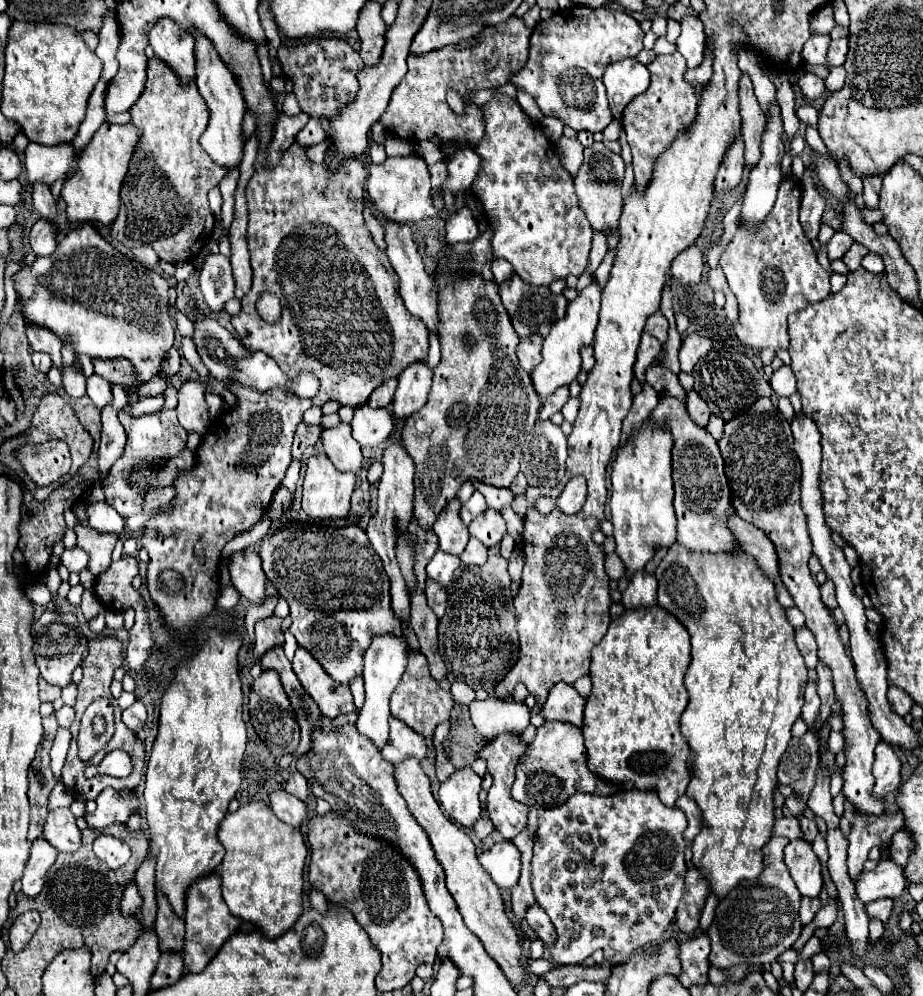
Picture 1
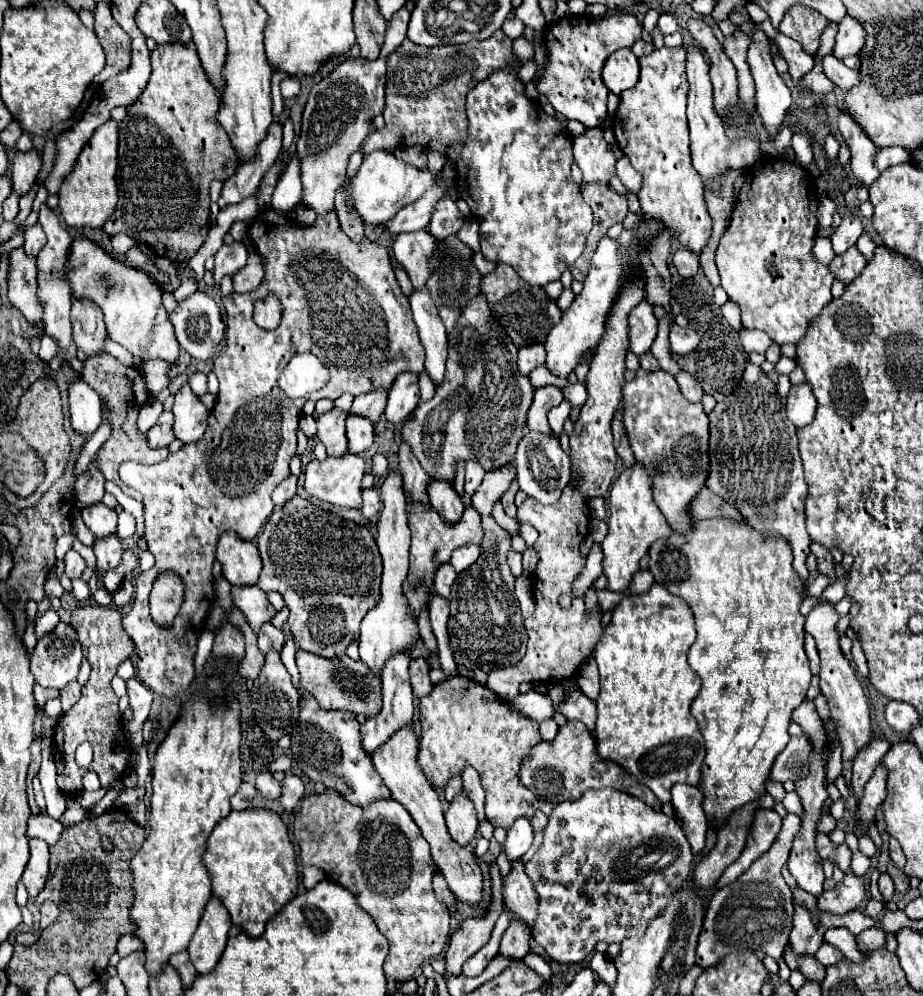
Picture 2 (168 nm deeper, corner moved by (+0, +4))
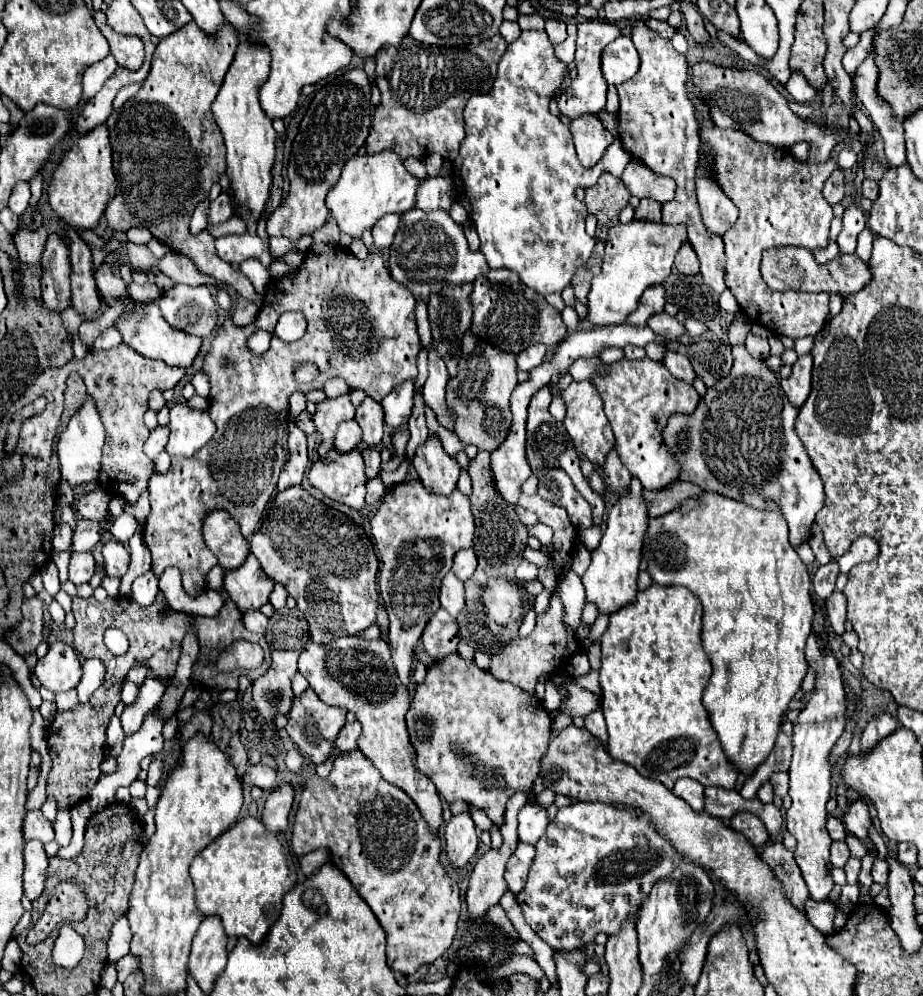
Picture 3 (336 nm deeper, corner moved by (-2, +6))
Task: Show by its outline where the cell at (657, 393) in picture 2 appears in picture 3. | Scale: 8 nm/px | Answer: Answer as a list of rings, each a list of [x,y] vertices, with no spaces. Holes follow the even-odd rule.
[[[649,358],[645,360],[621,360],[617,364],[607,364],[607,376],[591,378],[599,390],[605,416],[611,422],[615,434],[615,448],[629,472],[641,480],[647,490],[665,490],[679,480],[681,464],[675,454],[667,448],[663,440],[663,430],[669,416],[673,414],[693,414],[701,396],[693,386],[679,382],[661,364]]]

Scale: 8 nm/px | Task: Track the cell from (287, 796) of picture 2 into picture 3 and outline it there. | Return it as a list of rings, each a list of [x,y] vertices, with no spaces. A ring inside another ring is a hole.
[[[281,784],[269,794],[265,802],[261,816],[263,822],[253,816],[237,820],[229,830],[215,838],[191,864],[189,872],[195,882],[197,908],[203,916],[221,916],[227,936],[245,936],[251,944],[259,944],[275,918],[279,918],[283,896],[297,884],[297,870],[291,848],[285,840],[285,834],[281,832],[287,830],[293,796],[293,786]]]

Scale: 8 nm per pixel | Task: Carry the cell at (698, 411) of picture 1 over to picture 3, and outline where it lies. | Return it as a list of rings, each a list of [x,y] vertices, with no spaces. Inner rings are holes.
[[[667,350],[663,364],[665,364],[665,368],[667,368],[675,378],[679,378],[679,380],[683,380],[683,382],[687,382],[687,384],[693,384],[693,380],[695,380],[695,370],[693,370],[693,366],[691,366],[691,362],[689,362],[687,356]]]

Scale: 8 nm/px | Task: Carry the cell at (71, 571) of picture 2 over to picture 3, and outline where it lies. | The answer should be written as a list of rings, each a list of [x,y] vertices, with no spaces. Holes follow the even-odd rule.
[[[73,552],[71,564],[69,564],[69,580],[79,586],[91,580],[95,572],[95,560],[91,552]]]

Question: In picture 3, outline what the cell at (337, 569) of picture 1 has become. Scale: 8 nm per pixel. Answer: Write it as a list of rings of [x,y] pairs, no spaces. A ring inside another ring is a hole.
[[[291,486],[273,498],[271,508],[265,514],[261,528],[253,534],[249,546],[267,578],[275,584],[283,584],[289,596],[297,602],[297,608],[307,618],[311,640],[315,644],[325,646],[335,638],[361,634],[373,624],[375,610],[379,606],[379,560],[365,528],[343,512],[313,498],[303,486]]]

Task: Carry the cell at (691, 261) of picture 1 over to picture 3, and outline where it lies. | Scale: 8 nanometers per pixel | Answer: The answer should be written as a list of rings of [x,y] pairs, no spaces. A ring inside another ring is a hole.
[[[685,242],[679,252],[677,252],[677,258],[675,258],[675,268],[685,274],[685,276],[695,276],[699,274],[699,260],[697,260],[697,254],[693,252],[691,244]]]

